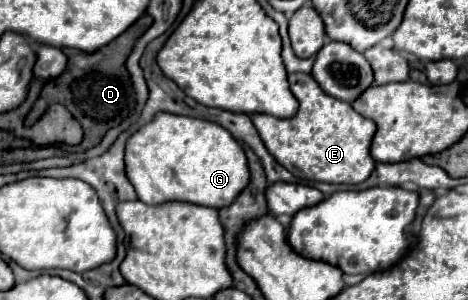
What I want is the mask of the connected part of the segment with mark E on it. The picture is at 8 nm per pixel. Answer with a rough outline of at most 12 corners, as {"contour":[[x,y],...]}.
{"contour":[[288,75],[296,117],[252,115],[302,181],[360,185],[374,121]]}

